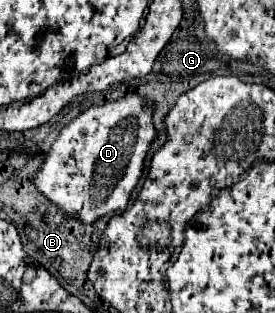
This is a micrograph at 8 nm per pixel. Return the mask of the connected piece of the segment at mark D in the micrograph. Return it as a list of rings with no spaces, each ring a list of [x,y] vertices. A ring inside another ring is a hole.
[[[132,91],[122,99],[88,107],[60,131],[32,183],[64,217],[78,217],[86,225],[102,215],[126,211],[150,143],[156,139],[152,115],[154,103]]]

